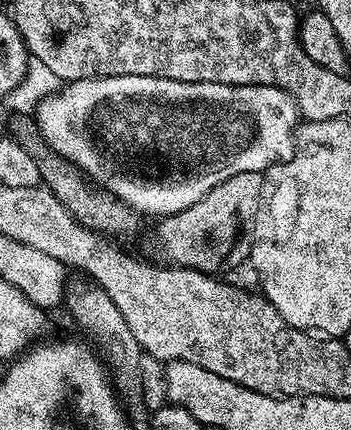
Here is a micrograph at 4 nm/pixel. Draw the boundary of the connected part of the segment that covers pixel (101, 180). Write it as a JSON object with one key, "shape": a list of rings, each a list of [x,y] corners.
{"shape":[[[103,75],[100,79],[74,79],[61,86],[54,95],[47,95],[36,106],[34,112],[37,129],[42,133],[46,145],[54,149],[66,161],[78,168],[95,186],[105,190],[109,195],[120,199],[126,206],[141,216],[176,215],[179,211],[190,209],[214,185],[222,185],[226,177],[234,177],[234,173],[267,172],[269,167],[284,163],[296,152],[296,132],[298,130],[298,112],[296,102],[282,89],[270,85],[222,85],[221,83],[187,83],[186,81],[170,81],[153,75]]]}

